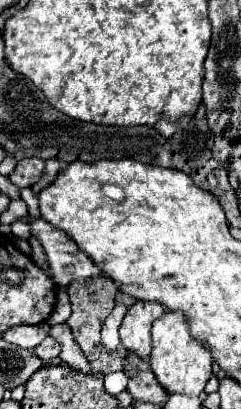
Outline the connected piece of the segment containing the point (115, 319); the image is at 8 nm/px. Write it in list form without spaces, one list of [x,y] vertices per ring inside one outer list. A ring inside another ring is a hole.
[[[116,305],[116,307],[114,307],[114,311],[110,313],[110,317],[106,319],[104,327],[102,327],[102,345],[104,345],[104,349],[106,349],[106,351],[110,351],[110,353],[112,353],[112,351],[116,351],[116,349],[120,347],[118,327],[120,327],[120,323],[122,323],[124,315],[126,315],[126,307]]]

